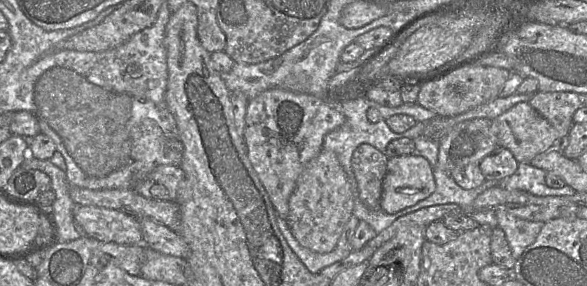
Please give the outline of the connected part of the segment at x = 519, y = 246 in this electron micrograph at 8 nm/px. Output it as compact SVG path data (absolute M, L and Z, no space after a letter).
M504 206L495 208L498 227L506 236L512 255L518 259L525 249L534 243L544 223L519 219L510 214Z

